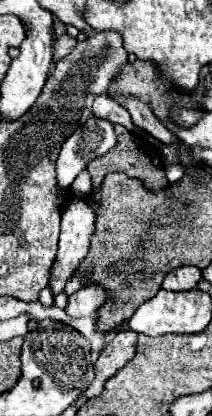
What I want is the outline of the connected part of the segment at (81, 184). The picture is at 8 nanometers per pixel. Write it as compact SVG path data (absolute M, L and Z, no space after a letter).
M82 171L82 173L76 177L76 181L72 183L72 189L74 189L74 193L78 193L78 195L88 195L88 193L92 191L92 181L90 181L88 171Z

